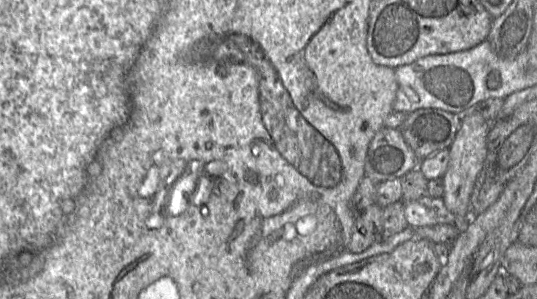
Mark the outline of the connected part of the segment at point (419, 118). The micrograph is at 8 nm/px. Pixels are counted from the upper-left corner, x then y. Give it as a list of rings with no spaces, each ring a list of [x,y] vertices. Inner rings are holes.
[[[418,109],[407,114],[399,129],[420,162],[449,148],[461,119],[461,115],[440,109]]]

